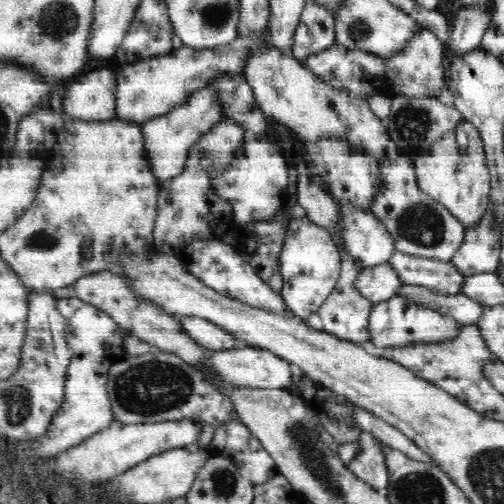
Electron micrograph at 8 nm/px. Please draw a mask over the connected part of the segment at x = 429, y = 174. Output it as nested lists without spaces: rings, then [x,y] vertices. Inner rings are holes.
[[[467,121],[460,127],[466,132],[468,147],[464,150],[458,147],[456,133],[452,130],[430,148],[429,154],[414,158],[415,176],[420,190],[449,210],[465,230],[470,230],[486,214],[492,184],[479,130]]]

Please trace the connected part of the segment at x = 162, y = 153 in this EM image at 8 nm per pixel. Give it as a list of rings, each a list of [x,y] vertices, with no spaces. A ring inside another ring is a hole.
[[[206,86],[183,104],[178,104],[169,114],[141,125],[146,161],[149,162],[149,170],[159,185],[177,177],[184,170],[190,147],[218,122],[222,122],[222,107],[219,106],[217,96],[214,87]]]

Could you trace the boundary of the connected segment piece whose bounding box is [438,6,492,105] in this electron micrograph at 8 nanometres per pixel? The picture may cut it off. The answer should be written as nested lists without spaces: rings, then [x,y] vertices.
[[[468,6],[461,9],[456,18],[452,19],[453,27],[451,28],[450,40],[448,40],[448,48],[446,48],[446,56],[444,57],[444,90],[439,96],[440,102],[444,105],[453,105],[452,95],[447,87],[451,82],[450,66],[451,61],[461,55],[477,50],[482,43],[484,33],[488,28],[492,18],[489,10],[483,12],[482,8],[477,6]]]

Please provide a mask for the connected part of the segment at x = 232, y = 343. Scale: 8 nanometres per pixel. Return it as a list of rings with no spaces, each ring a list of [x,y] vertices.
[[[186,317],[180,320],[184,333],[191,340],[195,340],[200,346],[210,352],[217,350],[241,349],[246,347],[245,342],[238,341],[218,326],[203,320],[203,318]]]

